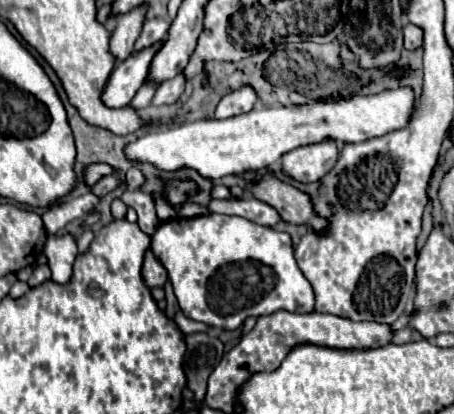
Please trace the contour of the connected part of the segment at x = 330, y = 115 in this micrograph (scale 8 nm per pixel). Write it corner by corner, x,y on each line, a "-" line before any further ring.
396,88
394,92
382,92
382,96
352,96
350,100
316,102
296,108
262,108
226,120
196,120
172,128
160,126
158,130
150,130
134,142
128,142
124,154
132,162
148,162
162,172
190,168
204,178
222,178
228,174
268,168
286,152
326,138
346,144
384,136
392,130
404,128
412,110
414,94
410,88

